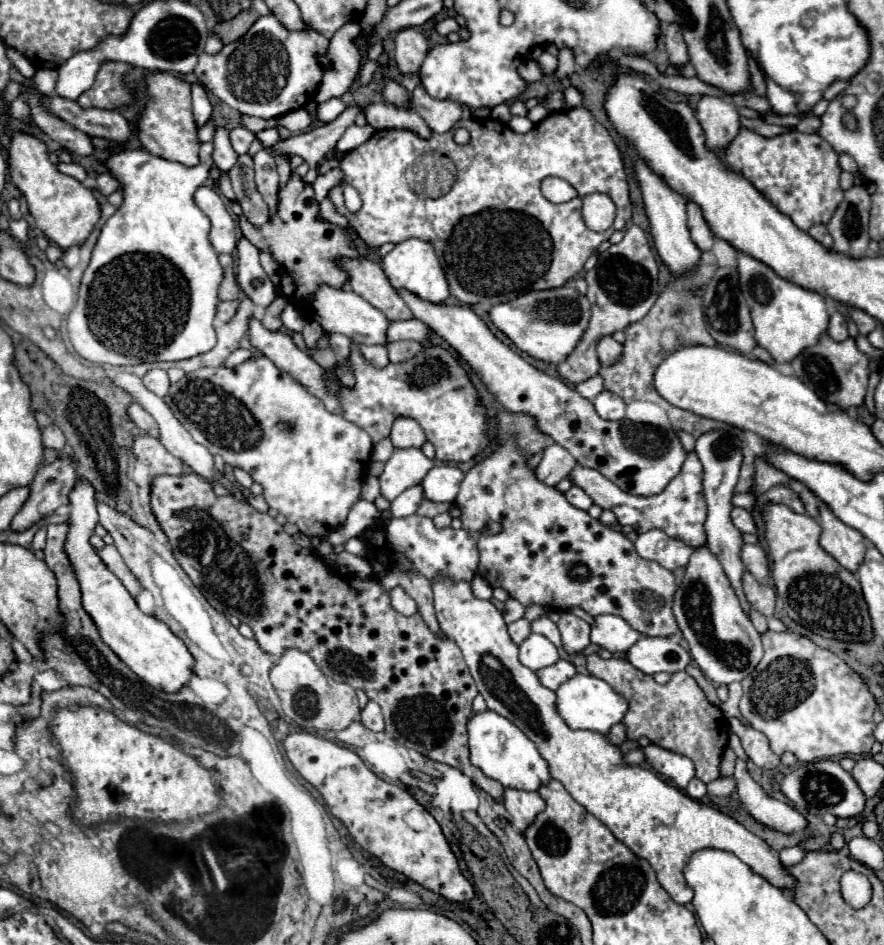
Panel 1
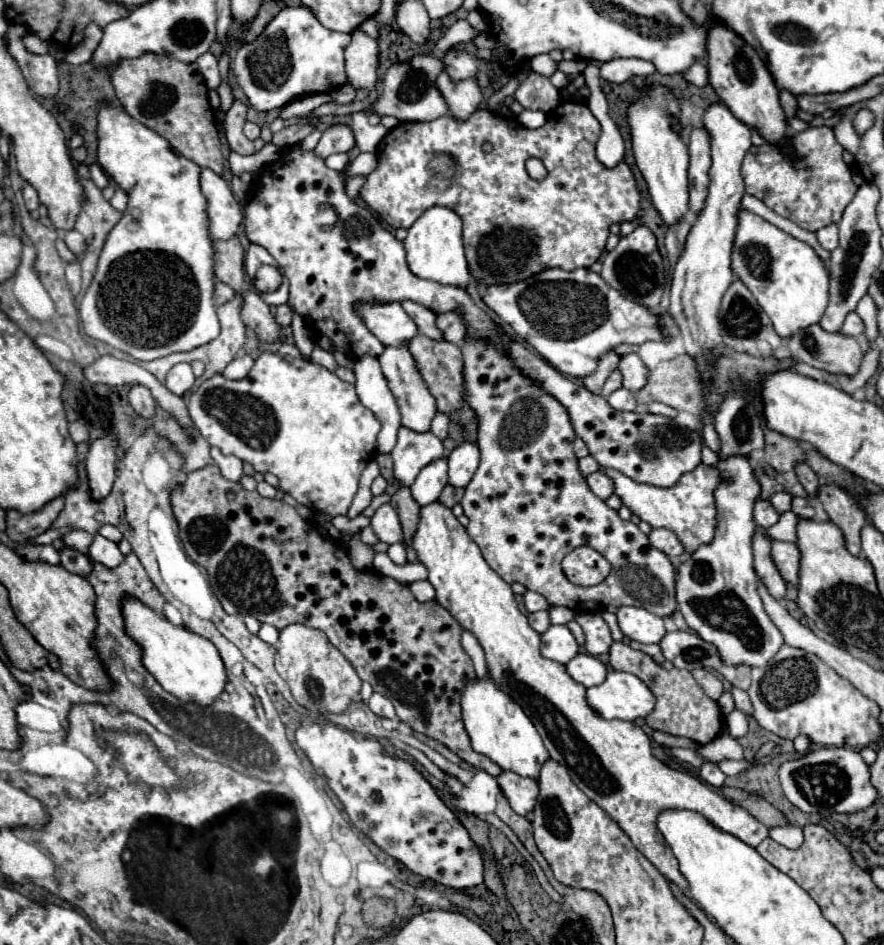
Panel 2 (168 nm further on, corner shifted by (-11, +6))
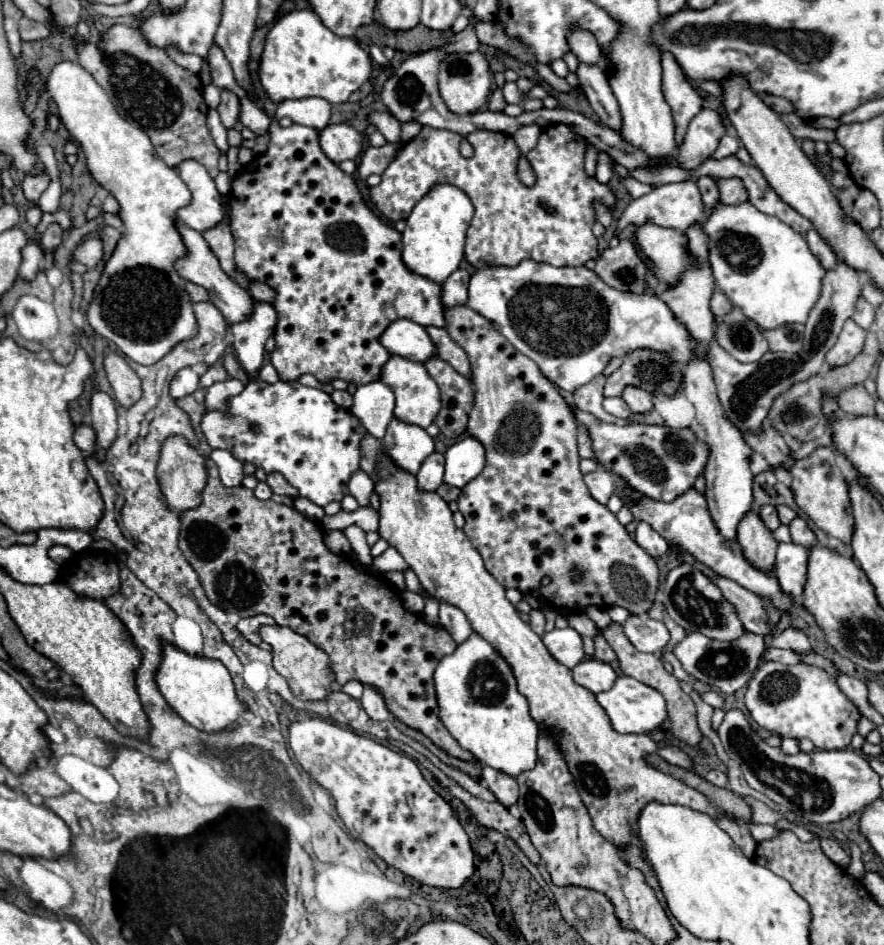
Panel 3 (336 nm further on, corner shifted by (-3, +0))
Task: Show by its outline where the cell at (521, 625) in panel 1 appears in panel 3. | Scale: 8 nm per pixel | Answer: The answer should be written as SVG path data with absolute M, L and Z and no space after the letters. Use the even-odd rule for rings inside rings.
M531 610L529 616L531 616L531 620L529 620L531 630L533 630L535 634L543 636L543 632L545 632L545 618L543 618L543 614L541 614L539 610Z

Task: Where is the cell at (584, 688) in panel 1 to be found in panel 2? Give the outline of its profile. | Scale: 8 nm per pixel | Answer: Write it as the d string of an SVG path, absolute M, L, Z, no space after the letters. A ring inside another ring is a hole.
M611 670L599 686L587 688L587 702L603 718L637 720L647 718L655 708L655 696L635 674Z

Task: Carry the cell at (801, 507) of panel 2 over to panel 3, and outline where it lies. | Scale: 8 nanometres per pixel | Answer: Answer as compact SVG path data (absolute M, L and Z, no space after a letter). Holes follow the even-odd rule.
M799 516L793 518L791 524L789 524L789 528L791 528L791 538L793 538L795 544L801 544L801 546L809 548L811 544L817 542L815 540L815 534L811 532L811 528L807 526L807 522L803 518L799 518Z

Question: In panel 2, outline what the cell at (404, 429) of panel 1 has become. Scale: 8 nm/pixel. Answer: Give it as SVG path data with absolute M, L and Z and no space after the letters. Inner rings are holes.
M387 346L385 352L379 356L379 362L381 362L381 370L383 370L385 378L389 380L393 394L397 396L399 410L401 410L401 424L415 432L427 432L433 416L437 414L437 406L435 406L435 398L433 398L427 382L423 382L423 376L419 374L419 370L415 366L415 358L411 356L411 352L407 348Z

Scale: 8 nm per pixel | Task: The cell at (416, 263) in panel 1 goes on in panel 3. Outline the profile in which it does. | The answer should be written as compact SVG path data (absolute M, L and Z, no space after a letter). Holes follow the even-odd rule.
M437 184L423 200L417 202L407 228L403 232L403 262L405 266L437 284L443 284L461 264L465 230L473 218L473 204L467 194L451 184Z

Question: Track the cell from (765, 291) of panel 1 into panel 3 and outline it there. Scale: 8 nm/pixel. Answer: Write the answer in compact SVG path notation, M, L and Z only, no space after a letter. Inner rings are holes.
M743 202L739 206L719 204L705 220L703 230L709 236L709 260L717 288L725 292L735 306L743 308L743 312L747 312L751 320L755 320L763 330L773 330L785 324L807 320L809 310L815 306L819 298L821 276L825 270L807 248L807 240L803 236L799 236L793 228L789 228L775 216L759 212L749 202Z

